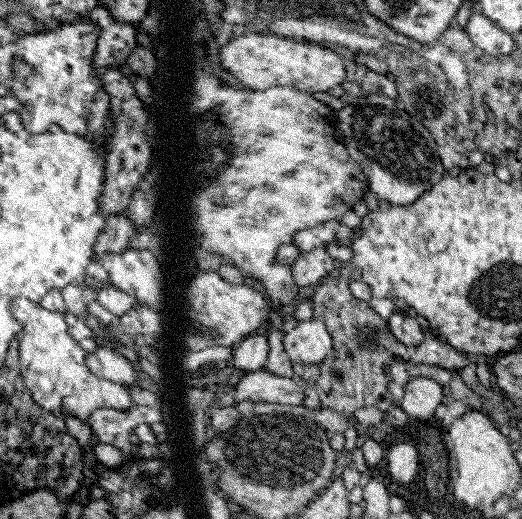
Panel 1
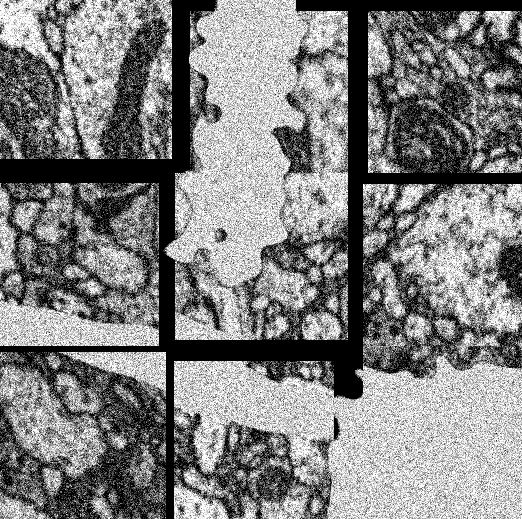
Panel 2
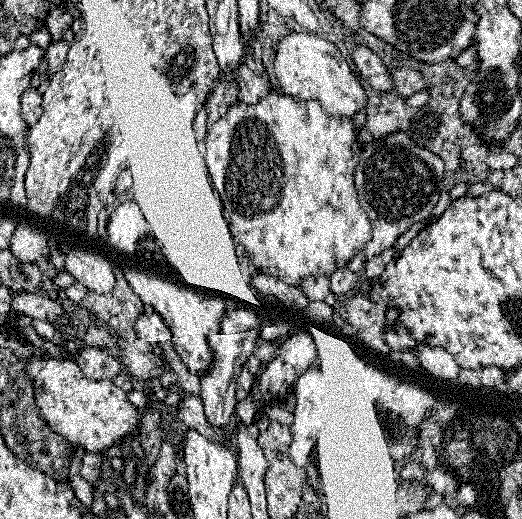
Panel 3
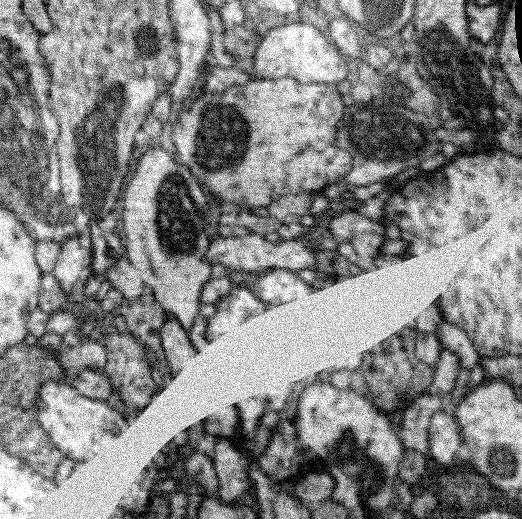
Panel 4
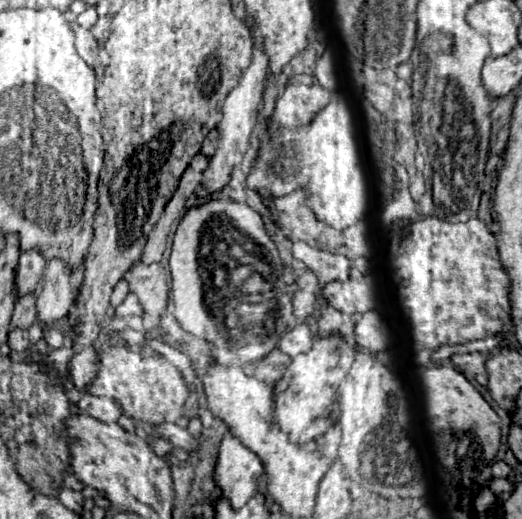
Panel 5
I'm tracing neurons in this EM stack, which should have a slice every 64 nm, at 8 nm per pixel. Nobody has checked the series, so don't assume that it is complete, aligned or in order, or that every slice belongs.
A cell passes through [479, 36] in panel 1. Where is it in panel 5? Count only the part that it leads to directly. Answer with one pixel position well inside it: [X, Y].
[503, 75]

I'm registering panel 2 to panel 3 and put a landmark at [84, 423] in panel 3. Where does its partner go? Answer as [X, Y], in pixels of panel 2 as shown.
[61, 456]

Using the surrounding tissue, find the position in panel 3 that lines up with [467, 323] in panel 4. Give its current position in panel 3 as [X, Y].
[452, 341]

